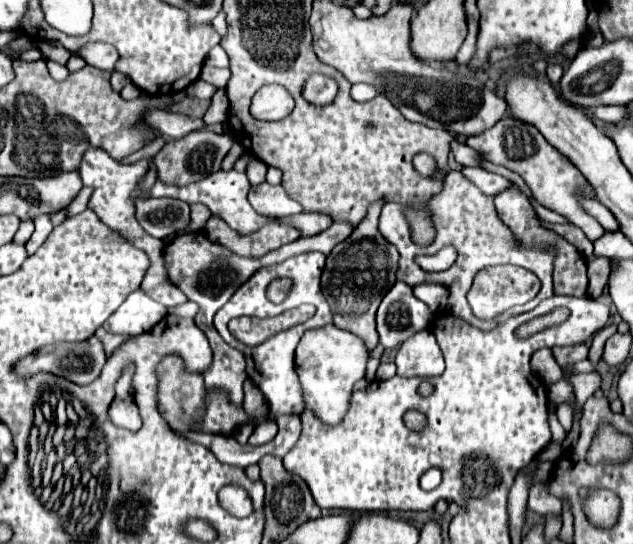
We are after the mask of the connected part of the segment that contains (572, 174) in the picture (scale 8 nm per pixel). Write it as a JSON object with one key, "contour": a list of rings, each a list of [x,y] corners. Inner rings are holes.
{"contour":[[[506,116],[500,122],[496,122],[490,130],[486,130],[482,134],[476,134],[476,136],[470,136],[466,140],[466,144],[470,148],[474,148],[478,154],[482,154],[486,160],[490,160],[492,164],[502,164],[508,170],[520,174],[524,178],[524,182],[530,186],[534,198],[542,206],[562,214],[568,222],[582,228],[584,234],[588,236],[588,240],[596,242],[604,234],[604,228],[598,224],[596,218],[588,216],[582,210],[582,206],[578,202],[578,196],[576,196],[578,190],[586,188],[584,192],[590,198],[594,198],[594,188],[586,182],[586,178],[578,172],[578,168],[566,156],[562,156],[556,148],[552,148],[548,144],[548,140],[532,124],[526,124],[518,118]]]}

